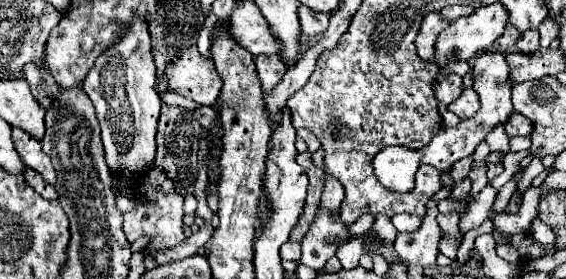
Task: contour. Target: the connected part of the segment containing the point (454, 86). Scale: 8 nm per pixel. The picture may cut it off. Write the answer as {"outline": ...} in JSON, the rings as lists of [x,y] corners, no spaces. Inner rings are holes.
{"outline":[[[447,73],[439,79],[439,83],[435,85],[435,99],[443,105],[449,105],[453,103],[463,91],[463,81],[459,75],[455,73]]]}

